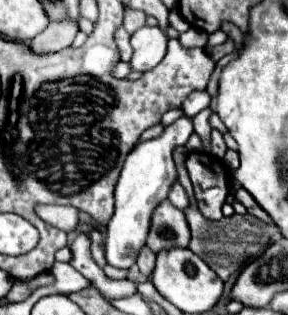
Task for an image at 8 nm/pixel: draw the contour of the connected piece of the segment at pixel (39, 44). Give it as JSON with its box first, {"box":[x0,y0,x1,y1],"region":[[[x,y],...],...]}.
{"box":[31,20,79,52],"region":[[[61,20],[61,22],[51,22],[41,34],[37,34],[31,40],[31,50],[35,52],[57,52],[73,44],[75,34],[79,32],[77,22],[73,20]]]}

